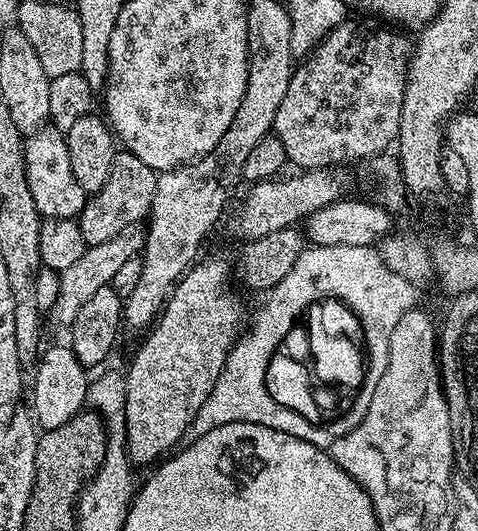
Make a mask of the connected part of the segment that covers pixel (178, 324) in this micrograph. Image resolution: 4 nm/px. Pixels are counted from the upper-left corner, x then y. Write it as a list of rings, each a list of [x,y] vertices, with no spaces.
[[[203,256],[197,263],[191,265],[190,268],[186,270],[186,274],[183,275],[182,280],[174,286],[172,292],[166,298],[166,303],[160,316],[157,318],[157,320],[155,320],[149,332],[145,334],[145,336],[147,335],[146,342],[144,342],[143,345],[135,351],[134,358],[132,358],[130,361],[130,370],[125,370],[126,455],[131,466],[139,467],[138,465],[150,464],[153,466],[155,462],[157,462],[159,459],[165,458],[167,454],[169,454],[171,450],[173,450],[175,446],[179,444],[177,441],[180,440],[182,436],[187,436],[189,427],[196,419],[196,415],[200,411],[200,407],[204,403],[204,399],[208,399],[208,395],[212,391],[212,387],[216,387],[216,379],[220,375],[220,371],[228,359],[230,350],[234,348],[234,342],[239,340],[240,334],[243,332],[244,324],[242,325],[242,301],[237,297],[236,294],[233,293],[230,287],[230,277],[232,281],[231,262],[229,265],[229,263],[226,262],[222,257],[205,257],[206,256]]]

